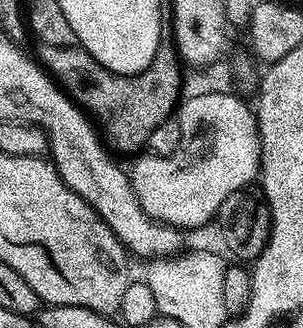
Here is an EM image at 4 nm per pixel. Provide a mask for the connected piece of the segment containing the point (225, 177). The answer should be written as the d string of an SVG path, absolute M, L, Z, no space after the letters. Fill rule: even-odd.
M199 92L196 96L191 96L182 101L177 108L177 120L179 116L179 136L183 140L187 140L179 149L176 150L172 156L143 156L140 155L132 168L129 168L129 175L131 177L131 185L137 194L137 202L141 204L145 210L145 214L151 220L157 220L160 224L170 224L172 228L180 230L188 230L200 227L202 224L207 224L214 221L219 215L219 207L221 202L225 202L225 198L229 198L229 194L233 194L237 190L247 188L250 185L250 180L253 181L259 174L259 122L256 113L243 100L238 100L235 96L230 96L227 92Z

